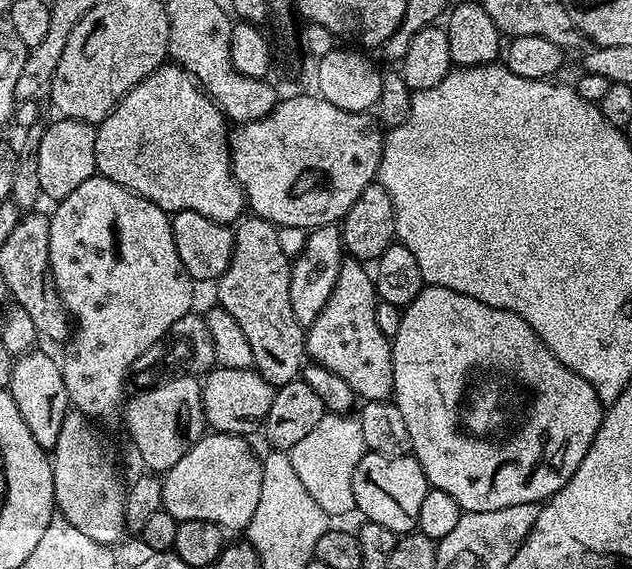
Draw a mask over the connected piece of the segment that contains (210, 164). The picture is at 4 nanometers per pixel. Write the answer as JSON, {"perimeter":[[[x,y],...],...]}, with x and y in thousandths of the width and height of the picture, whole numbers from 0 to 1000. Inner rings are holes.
{"perimeter":[[[261,111],[253,120],[245,121],[225,146],[214,149],[207,160],[198,167],[177,190],[177,199],[166,213],[150,221],[152,243],[149,244],[149,279],[152,281],[152,302],[160,311],[174,315],[193,329],[199,329],[209,339],[228,346],[237,357],[244,357],[258,367],[261,374],[271,378],[282,371],[313,371],[313,378],[326,378],[326,385],[339,385],[345,392],[366,397],[381,387],[389,367],[386,339],[380,332],[380,323],[370,315],[367,306],[367,264],[364,260],[364,220],[354,204],[354,197],[337,181],[329,165],[305,142],[304,134],[277,111]]]}

